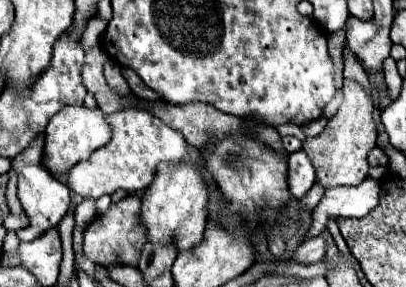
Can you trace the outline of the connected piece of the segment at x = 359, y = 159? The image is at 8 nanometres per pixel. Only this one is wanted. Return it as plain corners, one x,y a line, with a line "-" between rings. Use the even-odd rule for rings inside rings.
343,80
343,104
337,114
327,122
325,132
317,138
307,138
303,142
305,154
311,158
317,170
317,182
325,188
333,186
353,186
361,184
367,178
367,154
377,146
377,128
373,122
375,102
373,96
365,92
365,88
355,80

